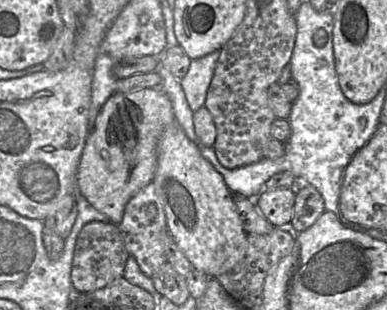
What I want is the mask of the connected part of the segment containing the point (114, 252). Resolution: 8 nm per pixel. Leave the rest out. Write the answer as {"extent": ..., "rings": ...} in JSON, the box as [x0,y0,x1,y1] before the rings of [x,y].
{"extent":[70,221,129,293],"rings":[[[99,221],[85,224],[77,236],[72,259],[70,277],[74,291],[90,293],[122,278],[129,257],[116,224]]]}

